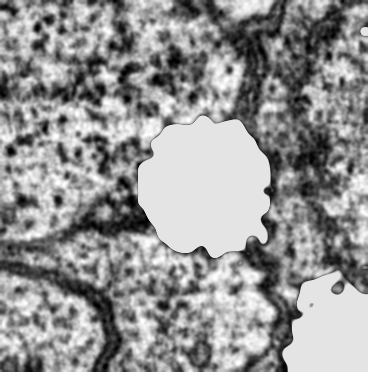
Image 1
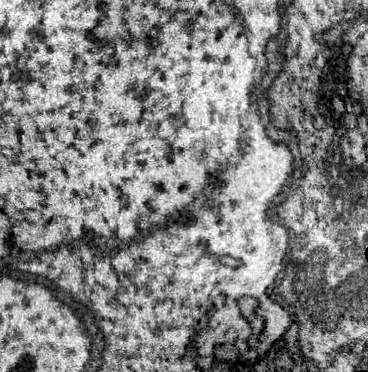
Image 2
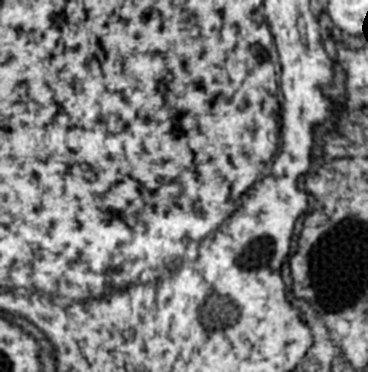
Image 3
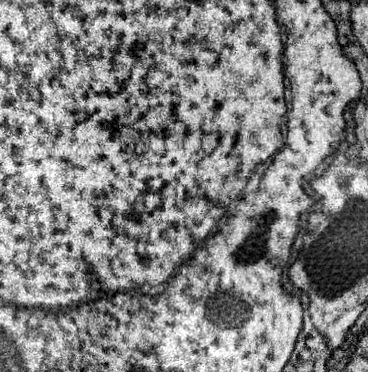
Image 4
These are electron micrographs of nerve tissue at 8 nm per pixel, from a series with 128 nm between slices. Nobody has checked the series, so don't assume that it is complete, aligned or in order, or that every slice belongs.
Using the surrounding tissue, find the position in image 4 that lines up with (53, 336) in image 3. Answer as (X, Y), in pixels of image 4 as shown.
(47, 337)

